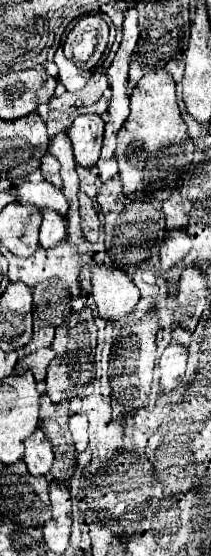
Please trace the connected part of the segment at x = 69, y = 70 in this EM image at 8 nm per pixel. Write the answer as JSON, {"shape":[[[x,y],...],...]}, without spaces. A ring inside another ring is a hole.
{"shape":[[[59,48],[59,50],[55,52],[53,62],[55,62],[57,68],[59,68],[57,80],[59,80],[69,92],[77,92],[79,88],[83,88],[85,82],[89,80],[93,73],[93,70],[81,70],[81,68],[77,68],[71,60],[67,60],[67,58],[63,56],[63,48]]]}

